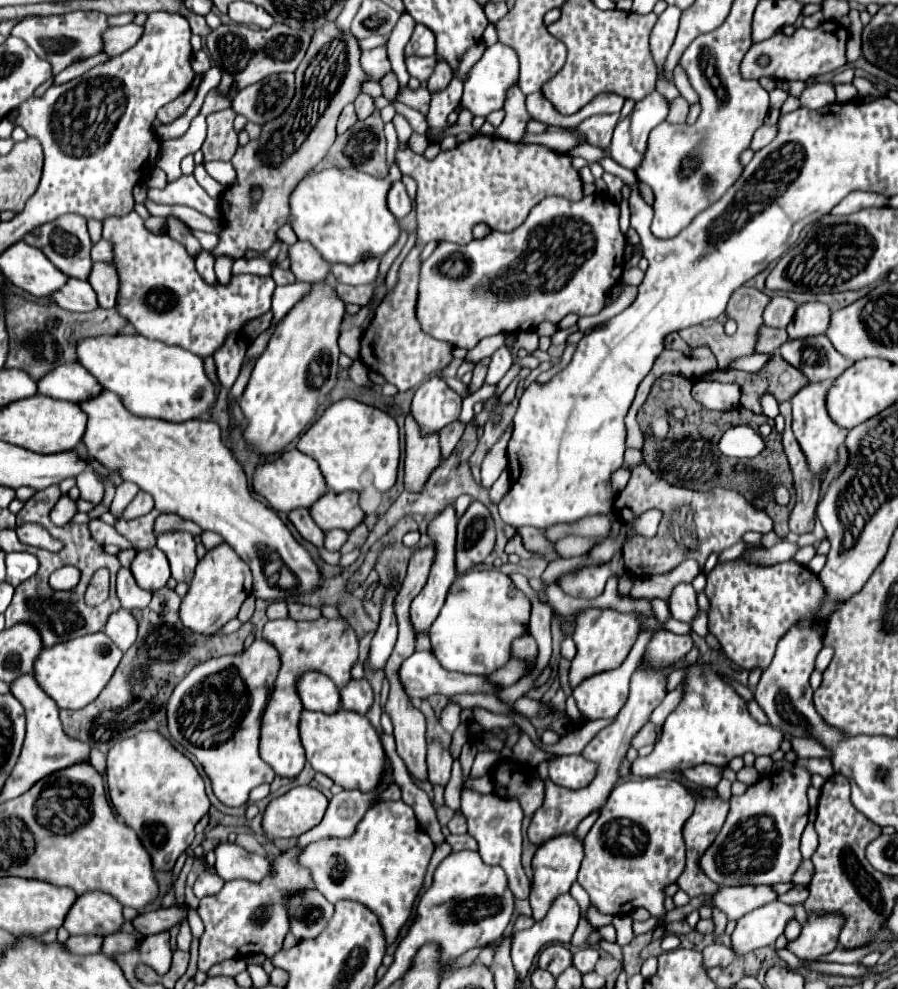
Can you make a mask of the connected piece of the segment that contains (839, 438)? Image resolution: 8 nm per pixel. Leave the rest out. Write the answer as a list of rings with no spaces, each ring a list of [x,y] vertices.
[[[817,381],[817,383],[807,383],[803,389],[799,389],[793,397],[791,397],[791,407],[793,407],[793,433],[795,439],[799,441],[807,461],[809,461],[809,469],[813,473],[821,473],[827,471],[837,457],[837,449],[843,445],[845,437],[847,437],[847,429],[841,429],[839,425],[833,425],[833,421],[829,421],[827,409],[825,409],[825,393],[829,389],[831,381]]]

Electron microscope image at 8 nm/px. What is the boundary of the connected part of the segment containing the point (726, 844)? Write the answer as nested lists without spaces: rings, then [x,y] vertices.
[[[793,765],[787,771],[763,775],[745,795],[731,797],[729,817],[701,859],[705,875],[719,885],[775,885],[791,881],[803,861],[799,839],[809,815],[809,785],[811,773]]]

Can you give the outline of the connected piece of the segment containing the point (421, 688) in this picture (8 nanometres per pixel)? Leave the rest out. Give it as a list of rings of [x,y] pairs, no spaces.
[[[423,633],[423,635],[417,637],[415,653],[401,663],[401,667],[399,667],[399,679],[401,679],[401,685],[403,685],[405,693],[409,697],[417,697],[417,699],[427,699],[433,693],[457,695],[457,693],[475,693],[475,691],[483,691],[483,693],[497,693],[499,691],[499,687],[491,685],[485,677],[445,671],[437,663],[437,659],[433,657],[433,653],[431,653],[430,637],[427,633]]]

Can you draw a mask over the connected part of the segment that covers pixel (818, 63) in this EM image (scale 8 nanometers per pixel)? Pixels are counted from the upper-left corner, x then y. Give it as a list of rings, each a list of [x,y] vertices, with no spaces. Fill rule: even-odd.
[[[825,21],[815,29],[799,27],[791,37],[777,33],[767,41],[755,43],[741,63],[741,73],[745,79],[759,79],[759,77],[773,77],[773,79],[787,79],[787,81],[807,81],[809,77],[817,77],[829,71],[837,71],[847,65],[845,59],[845,45],[849,39],[849,31],[841,27],[837,21]],[[765,55],[769,57],[769,65],[757,65],[757,59]]]

